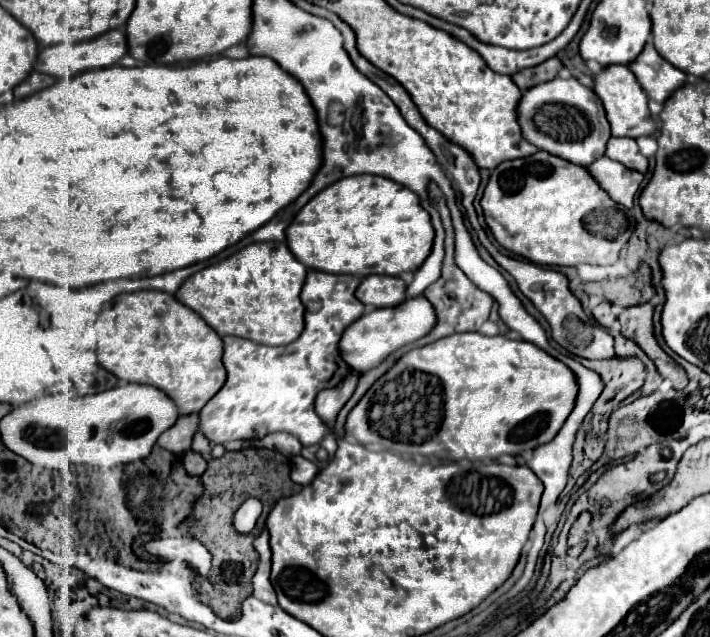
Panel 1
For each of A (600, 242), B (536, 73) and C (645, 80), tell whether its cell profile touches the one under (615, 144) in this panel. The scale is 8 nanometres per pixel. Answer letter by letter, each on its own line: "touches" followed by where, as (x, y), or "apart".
A: apart
B: apart
C: apart

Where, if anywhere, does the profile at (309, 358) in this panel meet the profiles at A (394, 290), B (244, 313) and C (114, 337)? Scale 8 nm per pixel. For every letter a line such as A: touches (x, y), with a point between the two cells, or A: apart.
A: touches (357, 297)
B: touches (284, 344)
C: touches (225, 379)

